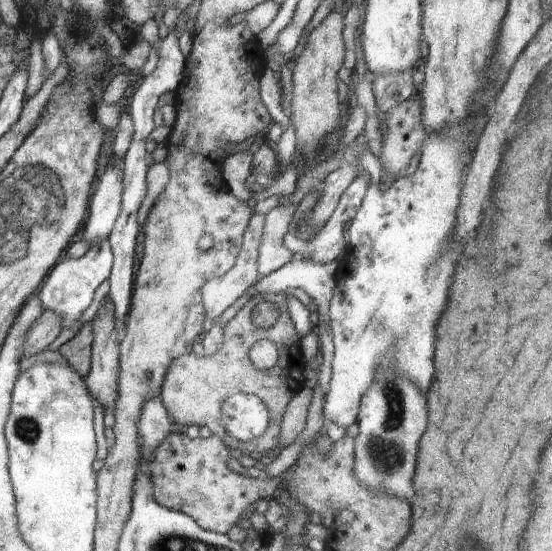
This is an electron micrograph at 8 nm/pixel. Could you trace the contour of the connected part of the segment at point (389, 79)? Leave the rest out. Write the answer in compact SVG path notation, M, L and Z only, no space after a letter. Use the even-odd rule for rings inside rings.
M411 70L398 73L374 74L372 83L375 105L382 113L390 113L398 103L406 101L414 93L414 81Z

